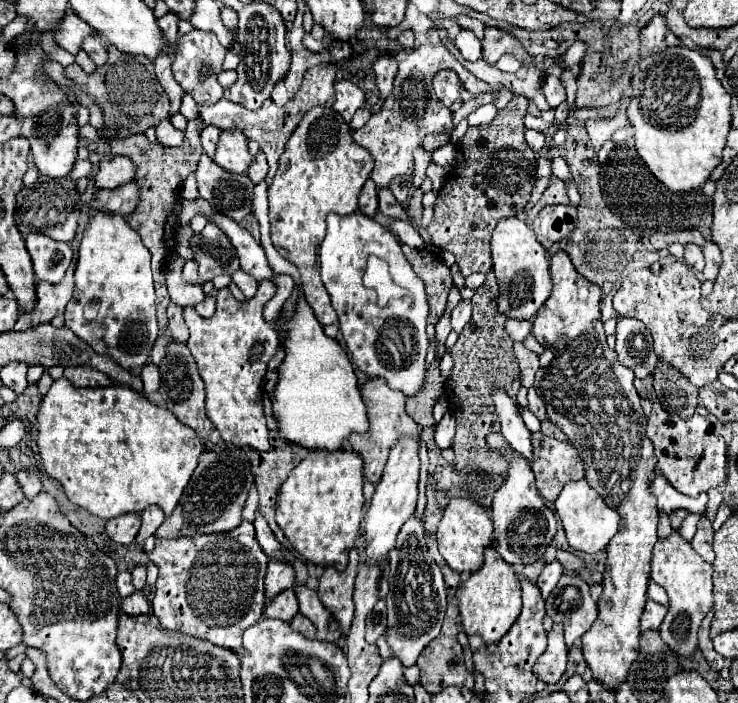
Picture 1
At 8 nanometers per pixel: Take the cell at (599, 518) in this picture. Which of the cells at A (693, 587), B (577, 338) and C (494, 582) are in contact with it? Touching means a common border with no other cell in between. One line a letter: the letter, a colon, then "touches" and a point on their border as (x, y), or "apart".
A: apart
B: touches (607, 506)
C: apart

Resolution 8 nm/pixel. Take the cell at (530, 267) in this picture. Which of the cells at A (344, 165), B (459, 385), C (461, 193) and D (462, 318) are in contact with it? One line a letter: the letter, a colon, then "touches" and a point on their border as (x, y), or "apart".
A: apart
B: touches (499, 294)
C: touches (491, 237)
D: apart

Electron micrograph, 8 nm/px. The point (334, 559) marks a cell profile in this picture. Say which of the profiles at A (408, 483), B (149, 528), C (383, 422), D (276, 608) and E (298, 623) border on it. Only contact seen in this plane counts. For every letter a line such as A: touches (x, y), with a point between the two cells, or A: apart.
A: touches (362, 523)
B: apart
C: touches (361, 464)
D: apart
E: apart

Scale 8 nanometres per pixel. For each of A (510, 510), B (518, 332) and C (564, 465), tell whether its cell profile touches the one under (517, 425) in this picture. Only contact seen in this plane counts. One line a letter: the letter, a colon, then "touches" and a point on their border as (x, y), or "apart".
A: touches (514, 450)
B: apart
C: touches (532, 448)

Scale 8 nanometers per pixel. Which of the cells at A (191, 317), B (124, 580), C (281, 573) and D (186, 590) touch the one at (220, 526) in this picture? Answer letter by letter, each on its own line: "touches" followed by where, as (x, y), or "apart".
A: touches (235, 446)
B: apart
C: apart
D: touches (201, 534)

